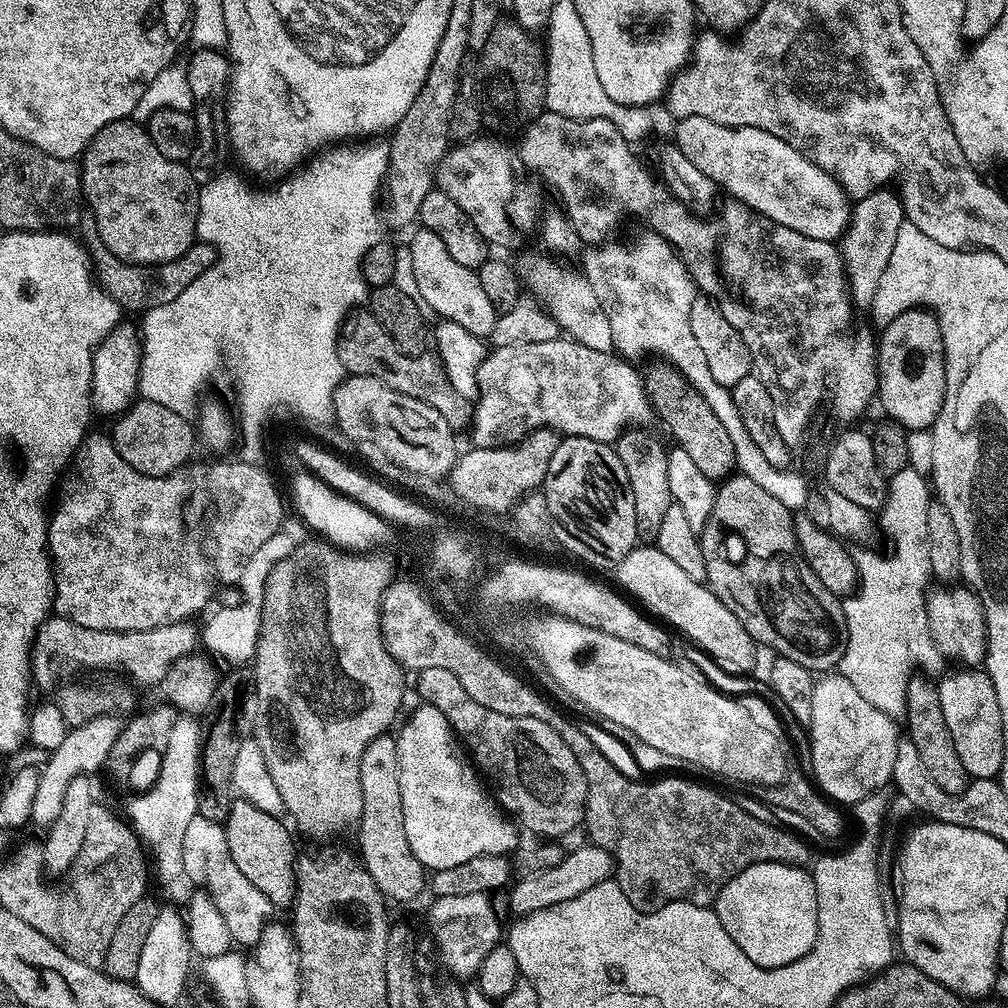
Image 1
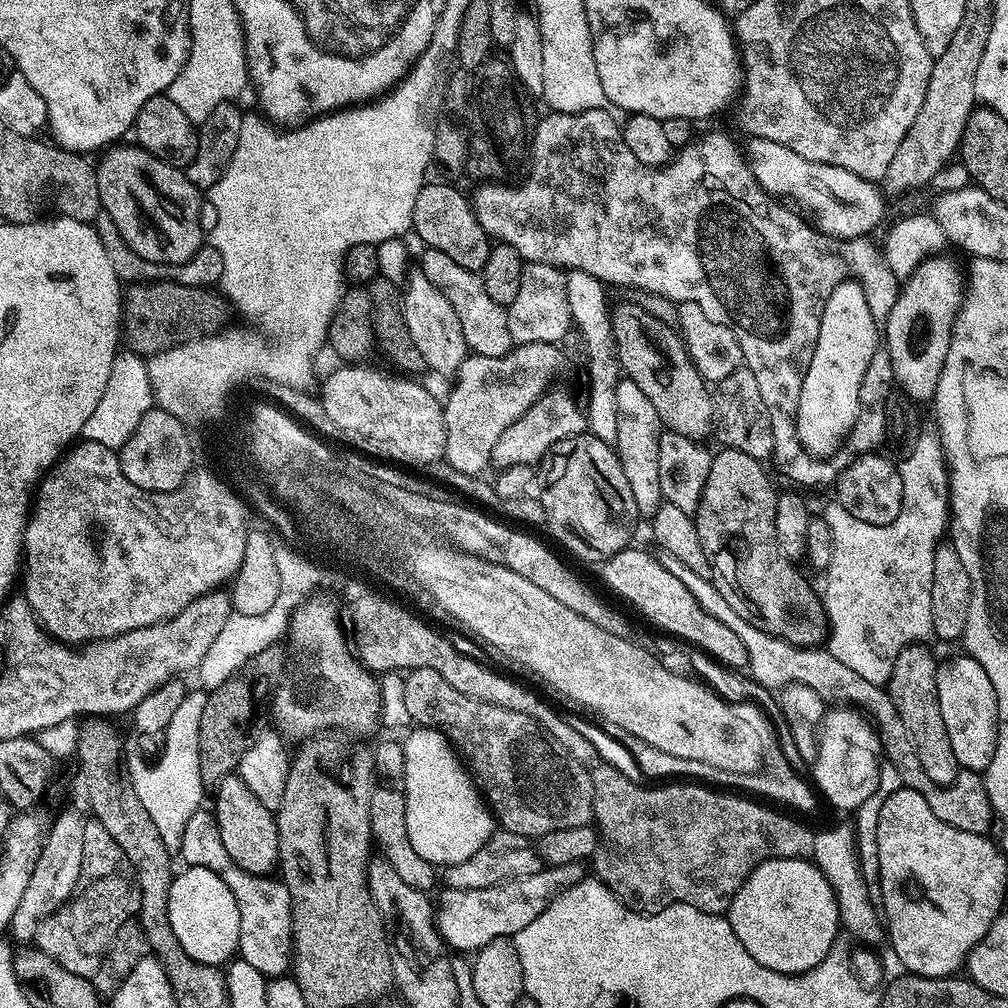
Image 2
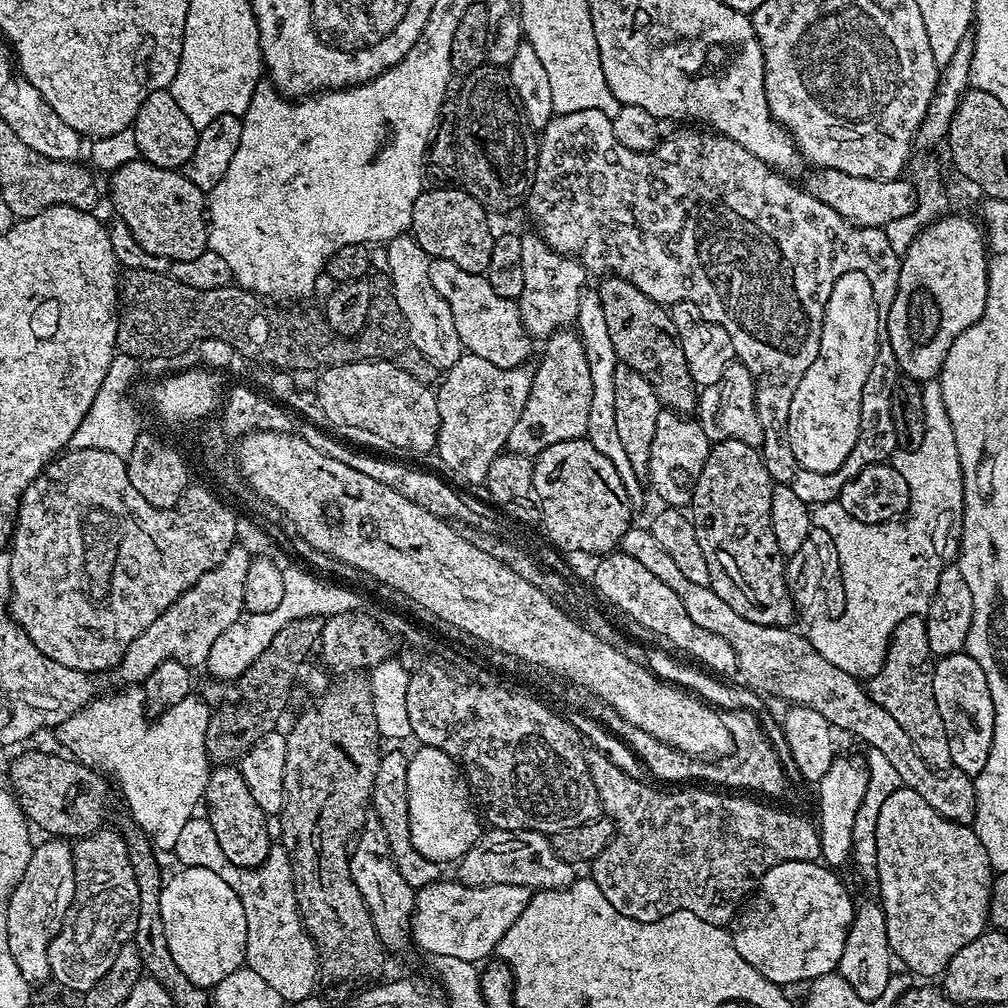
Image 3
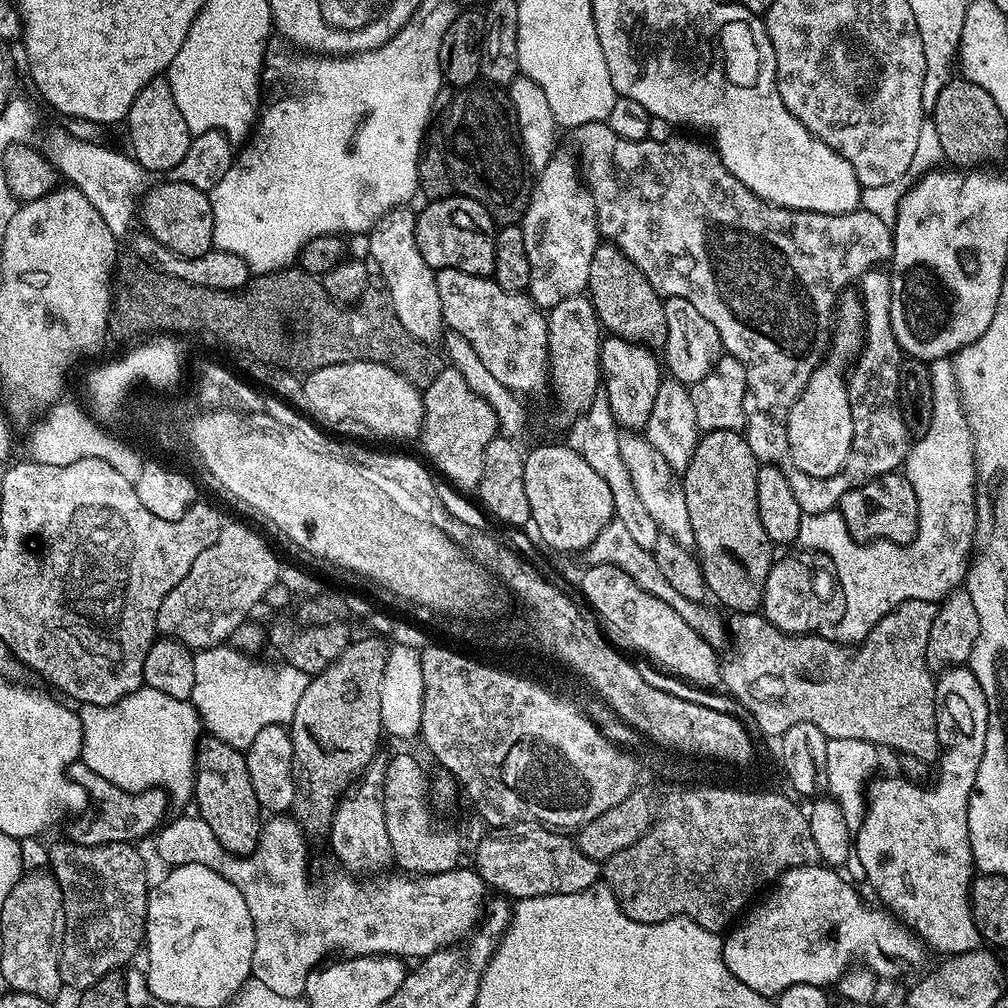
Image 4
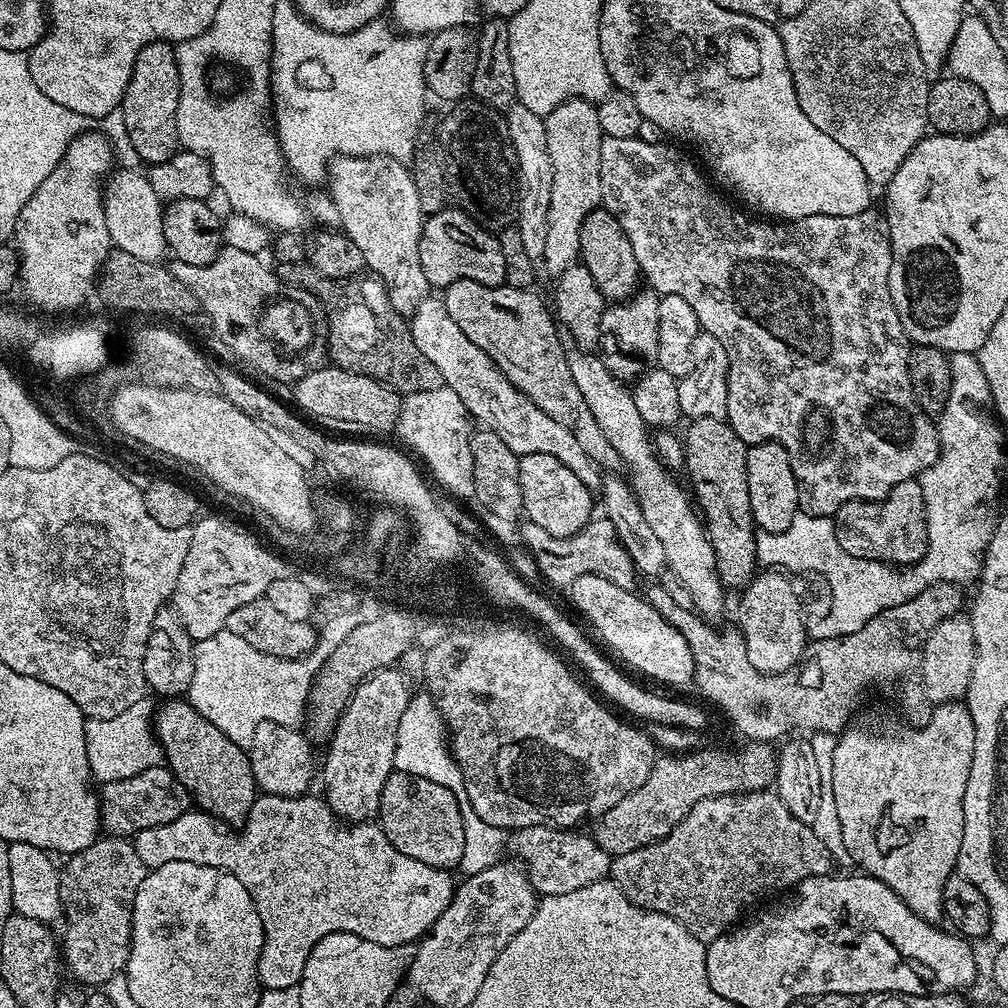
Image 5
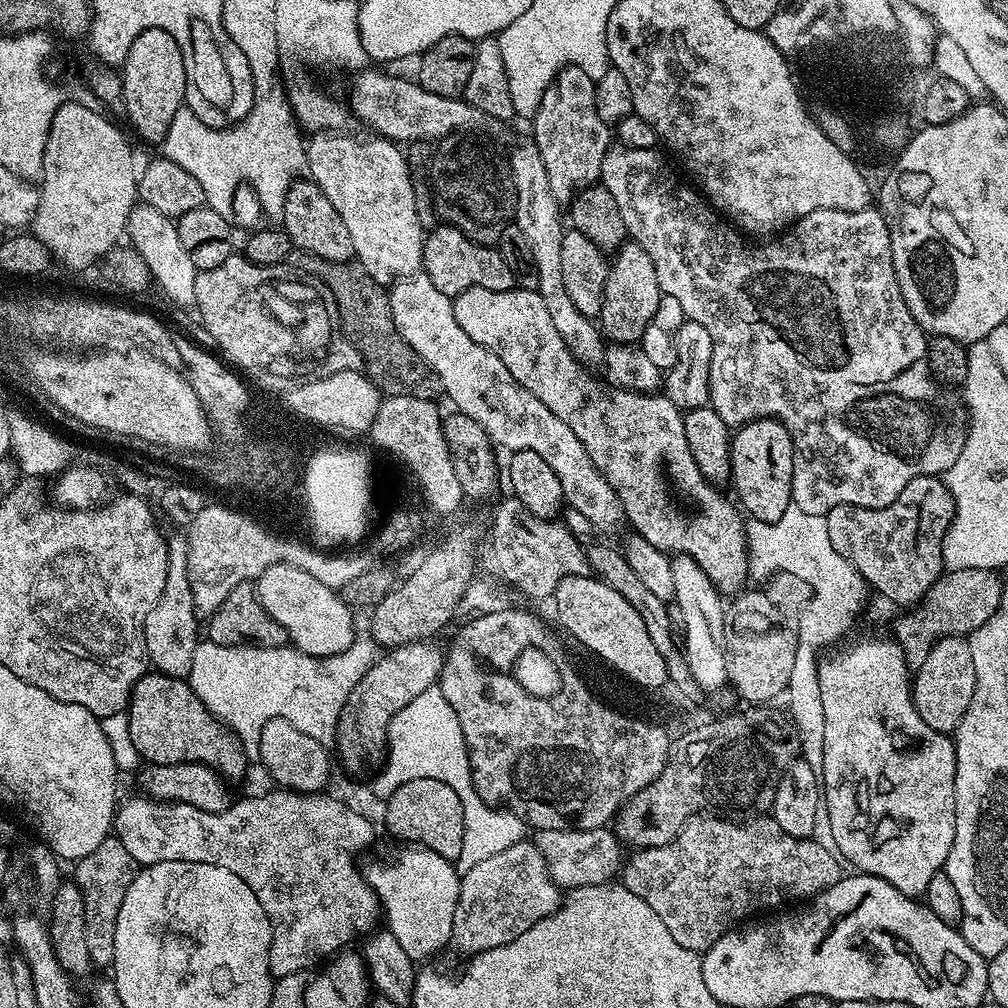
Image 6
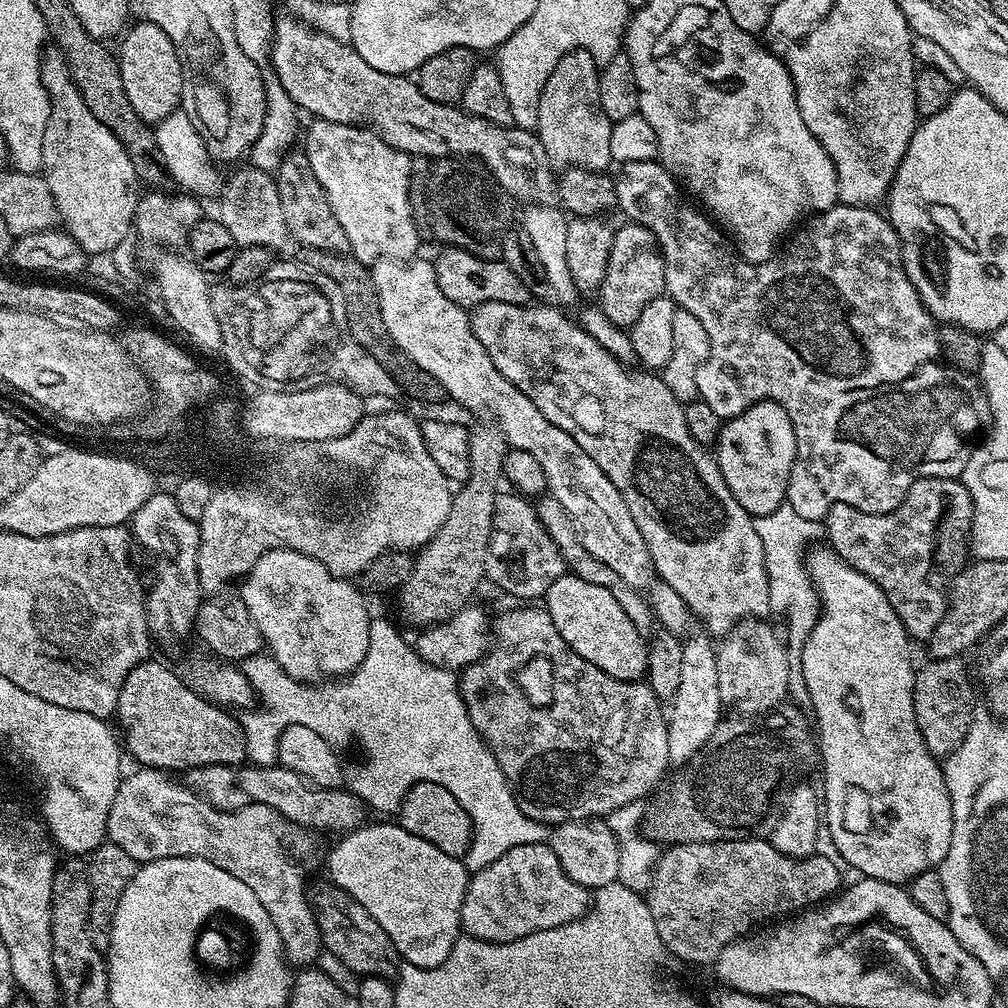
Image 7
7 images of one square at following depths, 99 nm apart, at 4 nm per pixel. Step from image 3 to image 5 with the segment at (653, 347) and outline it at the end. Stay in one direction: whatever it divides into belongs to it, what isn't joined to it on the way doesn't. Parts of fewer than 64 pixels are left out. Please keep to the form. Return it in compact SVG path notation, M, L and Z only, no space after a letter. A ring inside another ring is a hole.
M595 208L582 222L579 259L586 266L586 270L590 270L594 282L598 282L598 290L603 294L605 301L631 300L637 295L636 283L641 283L642 273L638 266L638 258L634 258L634 246L630 246L626 230L622 230L618 218L614 218L614 214L607 208Z

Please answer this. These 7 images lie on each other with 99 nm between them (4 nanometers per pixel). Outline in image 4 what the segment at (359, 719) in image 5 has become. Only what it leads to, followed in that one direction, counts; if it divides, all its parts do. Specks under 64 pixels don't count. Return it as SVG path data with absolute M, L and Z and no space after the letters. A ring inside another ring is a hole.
M375 755L364 771L344 789L332 812L326 840L332 843L332 852L345 873L380 874L387 864L393 863L384 809L384 771L387 765L383 755Z

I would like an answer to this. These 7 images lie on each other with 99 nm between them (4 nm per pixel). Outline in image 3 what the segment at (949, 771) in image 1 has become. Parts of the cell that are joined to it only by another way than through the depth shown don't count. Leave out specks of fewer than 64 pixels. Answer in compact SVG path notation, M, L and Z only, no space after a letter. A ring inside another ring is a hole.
M923 615L906 618L894 630L892 640L888 644L888 653L882 662L882 670L878 670L876 676L867 681L868 693L894 718L898 718L898 726L910 734L910 742L914 750L925 760L930 767L937 770L947 770L953 767L950 758L950 738L946 734L946 722L942 722L942 714L938 714L938 702L934 694L934 670L936 665L930 650L930 642L926 638L925 617Z

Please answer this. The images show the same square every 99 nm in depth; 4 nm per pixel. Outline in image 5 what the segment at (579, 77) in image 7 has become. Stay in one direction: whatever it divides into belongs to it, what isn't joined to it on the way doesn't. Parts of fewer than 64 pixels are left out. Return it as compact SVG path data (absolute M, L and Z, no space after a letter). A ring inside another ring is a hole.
M574 99L559 104L544 117L546 150L550 150L550 166L554 166L554 186L550 190L550 212L546 226L546 246L542 268L552 278L577 263L580 254L582 222L602 204L602 142L605 134L598 126L596 104Z

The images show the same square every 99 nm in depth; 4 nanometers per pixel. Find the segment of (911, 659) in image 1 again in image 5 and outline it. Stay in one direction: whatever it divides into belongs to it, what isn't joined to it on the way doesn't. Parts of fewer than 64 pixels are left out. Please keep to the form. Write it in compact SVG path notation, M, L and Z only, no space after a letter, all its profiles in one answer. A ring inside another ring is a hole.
M953 352L948 357L948 369L950 370L950 394L944 403L944 409L940 411L938 417L938 431L940 434L940 455L925 472L921 472L918 479L922 486L922 498L924 499L924 509L926 510L926 518L928 519L928 549L926 554L917 564L909 564L907 566L893 566L884 564L880 560L867 560L866 558L854 558L854 554L846 554L846 550L842 550L842 546L838 546L838 538L836 537L836 525L829 517L811 516L805 512L800 512L794 522L790 522L790 526L786 526L786 530L781 532L761 532L756 534L756 563L763 566L767 560L785 560L785 562L794 562L795 564L808 564L809 560L844 560L846 562L846 570L850 572L842 572L838 576L838 580L846 580L846 582L834 582L836 595L836 608L844 608L844 612L836 612L836 620L832 620L832 624L840 624L845 630L861 628L866 626L866 622L870 622L870 618L874 618L882 610L886 610L890 606L898 606L902 600L914 598L922 590L926 590L932 584L938 582L950 582L951 584L959 584L968 586L968 583L979 581L980 571L984 565L984 552L988 548L990 538L996 529L996 521L998 519L998 507L996 508L996 499L1000 496L1000 467L1004 464L1004 436L1001 425L998 423L992 409L992 391L990 390L990 382L986 382L986 374L982 374L982 366L980 365L979 355L971 352Z

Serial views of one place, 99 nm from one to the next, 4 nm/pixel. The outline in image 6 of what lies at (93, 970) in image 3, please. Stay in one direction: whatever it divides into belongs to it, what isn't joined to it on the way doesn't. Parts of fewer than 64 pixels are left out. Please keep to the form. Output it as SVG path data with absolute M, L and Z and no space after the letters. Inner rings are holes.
M109 838L86 858L75 861L76 876L74 883L82 890L84 899L84 925L88 935L88 949L93 965L111 965L114 958L114 926L118 918L118 910L122 906L122 898L126 898L126 890L130 882L134 882L138 865L126 851L126 846L115 838Z

